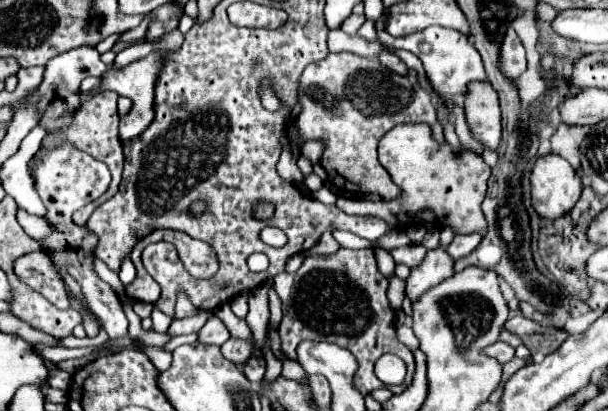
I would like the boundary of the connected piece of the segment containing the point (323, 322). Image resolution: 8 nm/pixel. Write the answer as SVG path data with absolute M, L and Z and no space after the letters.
M339 249L331 255L309 255L295 273L289 305L279 325L283 351L291 359L295 359L295 345L301 339L331 341L335 345L349 349L351 353L355 353L359 361L359 369L355 373L355 387L363 395L371 393L373 389L387 387L373 373L375 359L379 359L385 353L399 355L407 363L407 377L401 385L389 387L389 391L395 395L401 393L411 383L415 371L415 359L411 349L407 349L395 337L395 325L393 325L395 315L387 301L387 287L389 281L379 273L373 249L359 249L359 251Z

